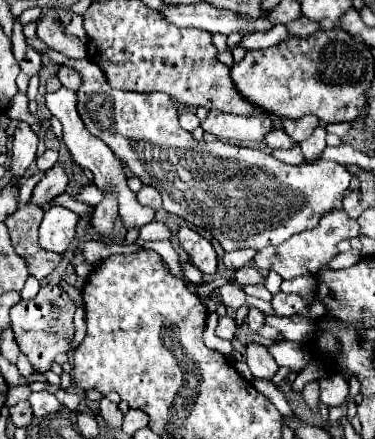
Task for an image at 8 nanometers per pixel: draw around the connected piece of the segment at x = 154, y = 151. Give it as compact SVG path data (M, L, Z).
M27 39L31 47L45 53L49 59L71 65L83 75L83 87L77 91L77 109L91 131L91 135L99 137L119 159L125 163L133 175L137 175L145 185L155 187L163 197L163 209L175 213L189 221L195 227L207 229L225 251L235 249L263 249L269 245L279 245L285 239L307 231L319 223L319 219L333 211L341 209L341 201L345 191L349 189L351 175L347 169L333 161L319 161L319 163L301 163L301 165L287 165L271 157L267 151L249 149L241 145L229 145L215 141L215 159L201 159L209 155L209 149L203 141L195 141L191 133L183 131L179 125L179 113L173 99L167 93L153 91L153 93L131 93L113 89L107 83L107 75L103 75L101 67L89 59L67 59L65 55L57 55L51 49L45 49L39 39Z

